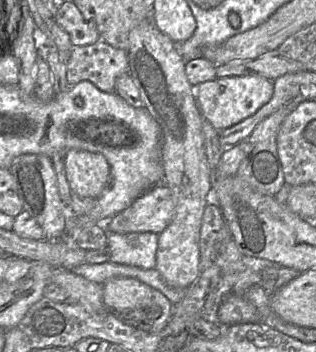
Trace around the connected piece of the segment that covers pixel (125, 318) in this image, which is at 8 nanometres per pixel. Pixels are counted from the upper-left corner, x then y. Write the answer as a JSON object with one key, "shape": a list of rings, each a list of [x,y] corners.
{"shape":[[[111,278],[103,284],[105,308],[117,319],[148,333],[161,332],[169,323],[173,304],[160,291],[133,278]]]}

